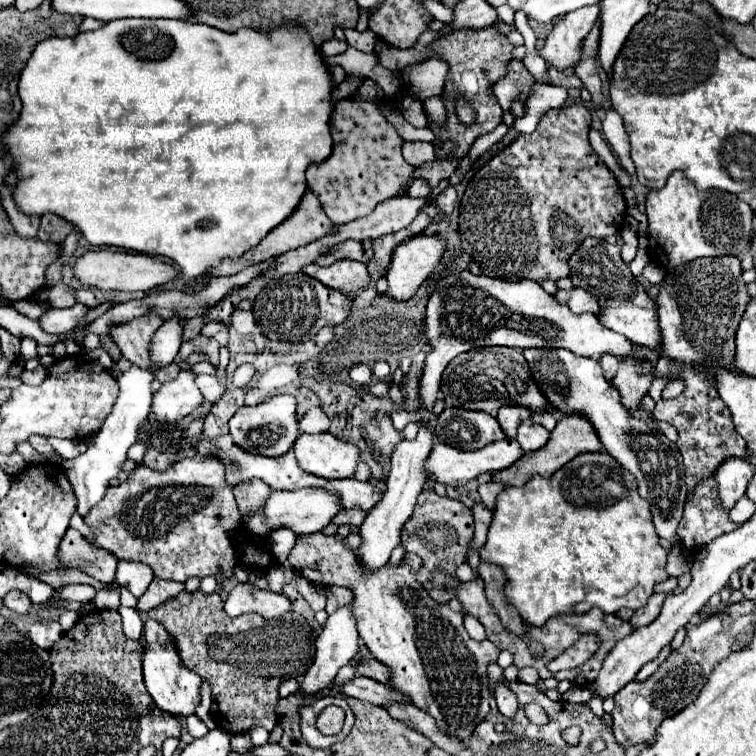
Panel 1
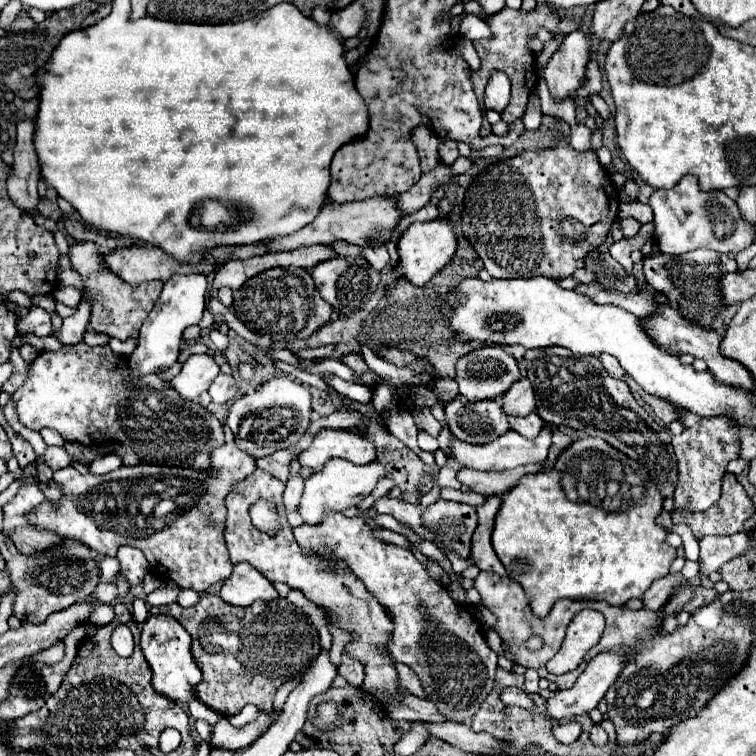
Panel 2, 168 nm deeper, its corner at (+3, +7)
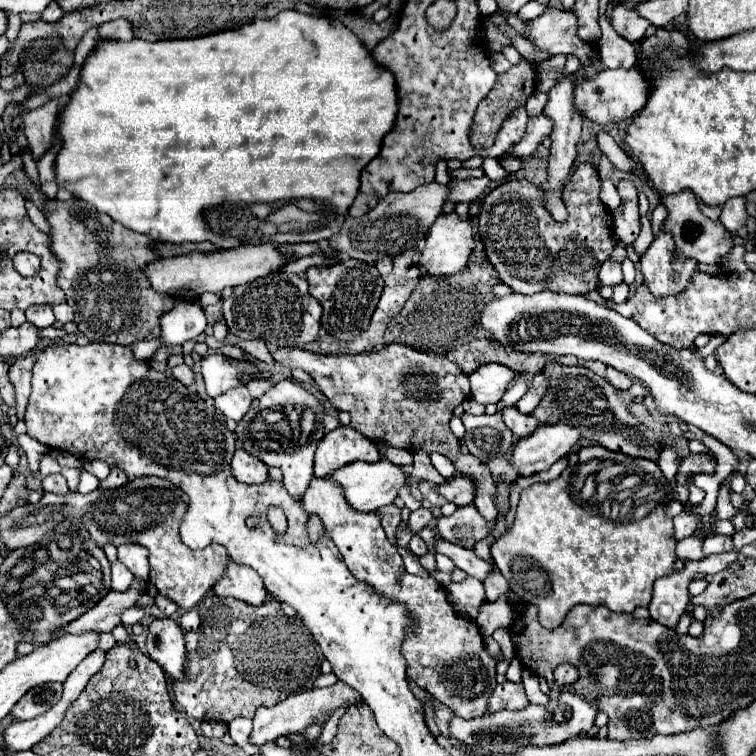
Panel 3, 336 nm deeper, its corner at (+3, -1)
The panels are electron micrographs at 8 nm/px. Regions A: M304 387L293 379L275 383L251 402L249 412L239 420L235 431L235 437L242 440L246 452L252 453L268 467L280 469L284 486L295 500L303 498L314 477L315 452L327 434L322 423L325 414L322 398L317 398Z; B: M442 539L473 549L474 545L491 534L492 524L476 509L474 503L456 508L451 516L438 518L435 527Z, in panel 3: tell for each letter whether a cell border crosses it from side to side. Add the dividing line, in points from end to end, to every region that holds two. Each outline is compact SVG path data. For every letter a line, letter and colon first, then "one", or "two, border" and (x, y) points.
A: one
B: one

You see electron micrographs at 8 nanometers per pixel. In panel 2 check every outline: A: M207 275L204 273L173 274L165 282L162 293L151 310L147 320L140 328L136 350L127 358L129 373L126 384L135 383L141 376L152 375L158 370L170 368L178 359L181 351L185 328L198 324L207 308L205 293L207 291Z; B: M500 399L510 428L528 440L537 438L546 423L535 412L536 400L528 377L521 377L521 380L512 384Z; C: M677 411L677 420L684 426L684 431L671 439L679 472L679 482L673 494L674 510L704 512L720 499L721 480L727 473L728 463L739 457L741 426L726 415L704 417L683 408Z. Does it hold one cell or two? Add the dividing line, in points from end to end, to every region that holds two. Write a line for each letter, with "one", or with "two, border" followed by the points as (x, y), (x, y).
A: one
B: two, border (534, 412), (532, 411), (523, 416), (507, 416)
C: one

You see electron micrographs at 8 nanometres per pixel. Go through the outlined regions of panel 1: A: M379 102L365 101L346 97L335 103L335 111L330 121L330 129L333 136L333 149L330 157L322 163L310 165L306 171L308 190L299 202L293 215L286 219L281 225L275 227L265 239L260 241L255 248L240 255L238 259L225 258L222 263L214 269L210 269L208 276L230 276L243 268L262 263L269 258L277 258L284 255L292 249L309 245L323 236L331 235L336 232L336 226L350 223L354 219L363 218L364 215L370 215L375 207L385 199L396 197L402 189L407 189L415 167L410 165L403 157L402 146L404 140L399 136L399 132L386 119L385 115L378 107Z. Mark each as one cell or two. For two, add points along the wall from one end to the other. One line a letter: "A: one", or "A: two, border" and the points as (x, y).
A: two, border (308, 190), (318, 198), (324, 212), (336, 225)

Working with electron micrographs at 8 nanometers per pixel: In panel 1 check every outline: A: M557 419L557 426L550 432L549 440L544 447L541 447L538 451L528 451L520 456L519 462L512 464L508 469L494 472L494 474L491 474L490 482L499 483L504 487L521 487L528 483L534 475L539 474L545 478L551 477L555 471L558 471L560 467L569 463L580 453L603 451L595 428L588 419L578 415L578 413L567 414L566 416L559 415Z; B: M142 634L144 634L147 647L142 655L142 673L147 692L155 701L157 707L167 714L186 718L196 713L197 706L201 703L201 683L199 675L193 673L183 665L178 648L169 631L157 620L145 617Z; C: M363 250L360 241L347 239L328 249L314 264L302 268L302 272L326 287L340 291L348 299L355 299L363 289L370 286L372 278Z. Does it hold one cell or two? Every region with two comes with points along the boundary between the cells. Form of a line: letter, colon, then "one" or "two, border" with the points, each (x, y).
A: one
B: one
C: two, border (364, 261), (342, 258), (327, 266), (314, 264)

